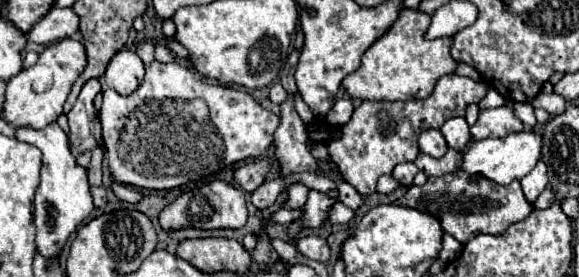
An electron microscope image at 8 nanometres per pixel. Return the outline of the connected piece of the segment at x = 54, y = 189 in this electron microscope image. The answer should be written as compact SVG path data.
M51 123L47 129L31 129L31 127L19 127L17 139L31 143L41 149L43 153L43 167L41 167L41 185L35 193L35 227L37 227L37 251L45 257L57 259L67 237L83 223L89 213L93 211L93 199L89 193L89 181L87 181L87 169L77 165L67 135L57 123Z

